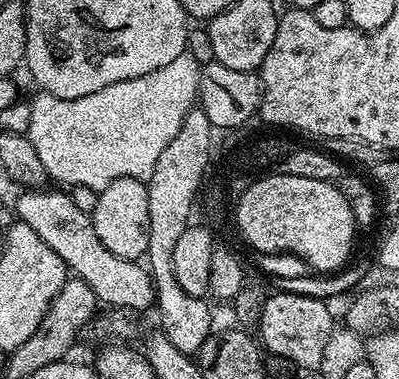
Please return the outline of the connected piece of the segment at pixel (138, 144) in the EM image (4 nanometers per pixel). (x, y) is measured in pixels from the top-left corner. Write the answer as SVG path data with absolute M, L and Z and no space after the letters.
M189 52L179 54L167 67L139 75L139 79L123 79L103 87L103 91L91 91L79 99L59 99L55 95L41 91L31 101L31 127L28 139L43 163L46 178L53 177L65 187L91 187L98 191L107 188L115 179L130 177L136 181L145 181L155 171L155 162L159 154L167 148L167 143L175 139L183 119L187 119L189 110L198 104L197 87L201 78L201 65L195 55Z

